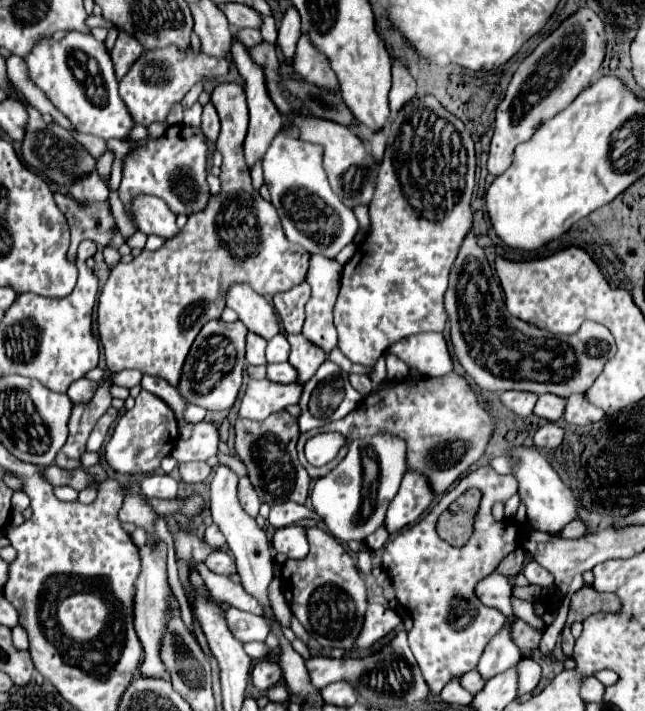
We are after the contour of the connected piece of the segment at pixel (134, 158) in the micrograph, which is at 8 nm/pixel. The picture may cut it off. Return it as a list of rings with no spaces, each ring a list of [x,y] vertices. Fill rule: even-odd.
[[[173,125],[167,127],[167,131],[153,141],[147,141],[133,151],[127,153],[123,159],[123,177],[119,187],[119,199],[123,201],[123,207],[137,229],[137,223],[131,215],[131,201],[127,201],[127,193],[153,193],[159,195],[169,209],[179,215],[193,215],[207,207],[211,193],[209,185],[205,181],[207,177],[207,137],[203,137],[201,127],[189,127],[189,125]]]

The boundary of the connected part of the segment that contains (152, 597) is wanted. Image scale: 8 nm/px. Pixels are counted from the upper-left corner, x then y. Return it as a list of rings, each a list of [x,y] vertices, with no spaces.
[[[157,541],[153,547],[143,545],[141,549],[141,575],[135,583],[137,593],[135,593],[135,631],[139,635],[139,641],[143,645],[143,663],[141,663],[141,673],[145,677],[157,677],[165,671],[161,659],[159,659],[159,639],[165,633],[167,625],[167,593],[169,593],[169,583],[167,583],[167,547],[163,541]]]

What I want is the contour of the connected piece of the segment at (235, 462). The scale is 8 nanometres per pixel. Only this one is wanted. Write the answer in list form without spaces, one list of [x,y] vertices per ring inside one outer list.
[[[218,452],[218,459],[221,464],[228,466],[239,477],[247,476],[247,469],[237,458],[230,457],[221,452]]]

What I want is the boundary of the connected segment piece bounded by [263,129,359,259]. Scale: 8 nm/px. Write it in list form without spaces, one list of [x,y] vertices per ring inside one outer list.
[[[289,129],[285,133],[281,131],[263,157],[263,177],[287,239],[305,247],[311,255],[319,253],[329,259],[335,259],[335,255],[349,241],[353,241],[359,225],[353,211],[343,205],[341,199],[333,193],[323,171],[321,157],[321,145],[299,141],[295,129]]]

